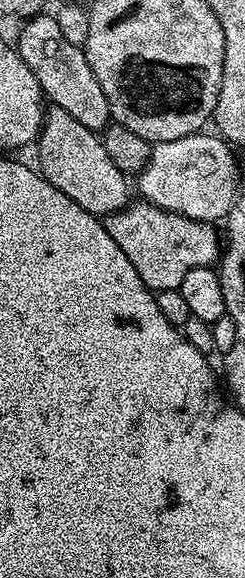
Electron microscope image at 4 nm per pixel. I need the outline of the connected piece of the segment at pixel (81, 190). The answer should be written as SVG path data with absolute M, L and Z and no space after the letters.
M51 105L44 114L44 125L36 139L38 146L37 169L52 184L60 188L68 200L76 200L80 208L95 216L109 216L123 210L131 201L132 195L126 187L127 175L104 152L101 137L95 131L84 128L80 120L75 120L64 112L64 108Z

